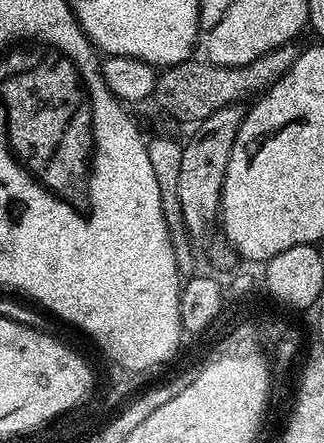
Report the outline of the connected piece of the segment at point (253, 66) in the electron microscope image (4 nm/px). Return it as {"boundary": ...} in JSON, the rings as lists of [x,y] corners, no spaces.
{"boundary":[[[286,45],[238,67],[217,67],[211,62],[190,57],[174,67],[164,68],[158,74],[152,98],[157,99],[158,105],[171,118],[178,119],[181,123],[189,123],[188,125],[202,123],[207,117],[211,117],[211,113],[215,113],[215,109],[241,103],[248,95],[256,96],[268,91],[270,85],[279,81],[279,77],[283,77],[283,73],[287,73],[287,69],[291,69],[291,65],[297,60],[299,51],[295,48],[296,46]]]}

